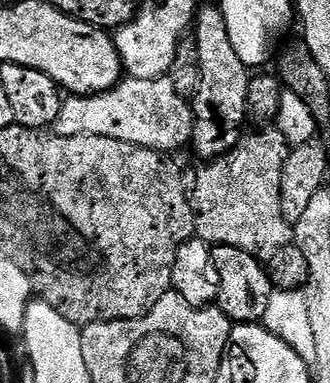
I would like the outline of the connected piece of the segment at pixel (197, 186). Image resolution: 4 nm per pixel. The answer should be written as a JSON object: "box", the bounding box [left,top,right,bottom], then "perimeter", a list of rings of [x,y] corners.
{"box":[185,127,309,290],"perimeter":[[[275,127],[257,129],[253,133],[246,132],[233,149],[221,157],[214,157],[204,163],[197,163],[194,169],[186,168],[185,198],[193,212],[193,228],[196,236],[212,247],[226,245],[239,247],[239,251],[247,251],[269,273],[269,281],[277,289],[304,290],[309,282],[307,259],[303,259],[303,251],[299,251],[297,241],[293,237],[293,226],[283,219],[283,203],[281,202],[281,184],[283,183],[283,167],[290,151],[290,143]]]}

